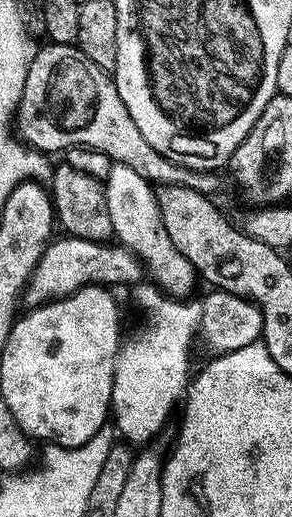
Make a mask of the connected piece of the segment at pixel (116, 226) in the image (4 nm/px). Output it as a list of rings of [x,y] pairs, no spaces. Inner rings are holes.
[[[114,163],[105,179],[105,200],[109,204],[109,220],[113,224],[113,235],[118,245],[128,246],[143,263],[150,281],[163,291],[164,295],[186,299],[187,294],[195,286],[197,273],[189,262],[174,247],[169,238],[165,224],[159,215],[158,200],[152,183],[145,176],[133,172],[133,168],[125,168],[125,164]]]

